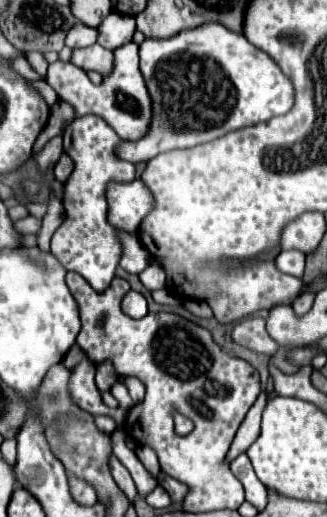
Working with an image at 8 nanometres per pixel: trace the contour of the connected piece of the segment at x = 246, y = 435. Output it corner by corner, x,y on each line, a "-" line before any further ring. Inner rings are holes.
262,392
256,400
256,404
250,408
248,416
244,418
234,442
232,442
232,448
228,452
228,462
232,462
238,454
246,452
246,448
250,448
250,444
256,440
256,436
260,434
260,416
262,416
262,410
264,410
264,404
266,404
266,392

